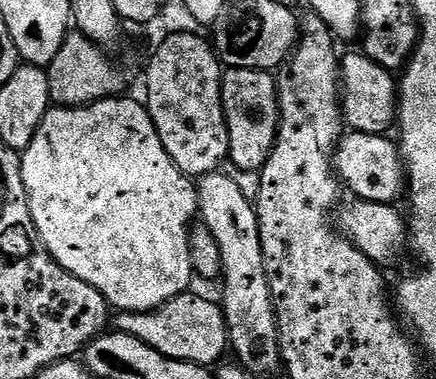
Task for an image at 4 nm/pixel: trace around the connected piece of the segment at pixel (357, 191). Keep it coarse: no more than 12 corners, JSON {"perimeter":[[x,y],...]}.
{"perimeter":[[349,130],[336,177],[357,199],[399,204],[400,149],[387,134]]}

